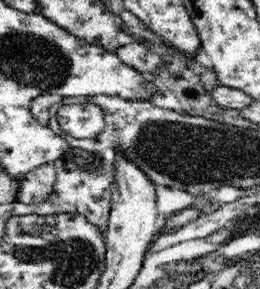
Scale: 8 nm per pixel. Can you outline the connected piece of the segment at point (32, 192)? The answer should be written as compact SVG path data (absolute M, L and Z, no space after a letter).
M47 163L38 166L24 176L25 185L22 186L20 202L24 204L42 203L48 201L50 192L55 186L55 165Z

